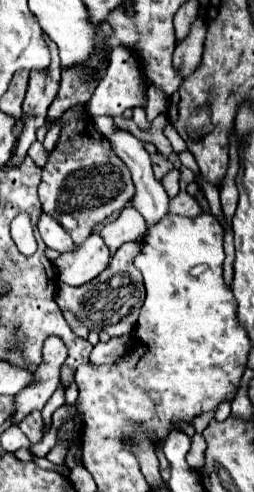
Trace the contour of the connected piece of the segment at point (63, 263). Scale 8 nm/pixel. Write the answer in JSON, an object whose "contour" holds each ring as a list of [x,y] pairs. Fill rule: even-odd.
{"contour":[[[92,233],[76,251],[64,253],[54,261],[60,281],[68,285],[84,285],[98,277],[110,261],[110,249],[100,233]]]}

